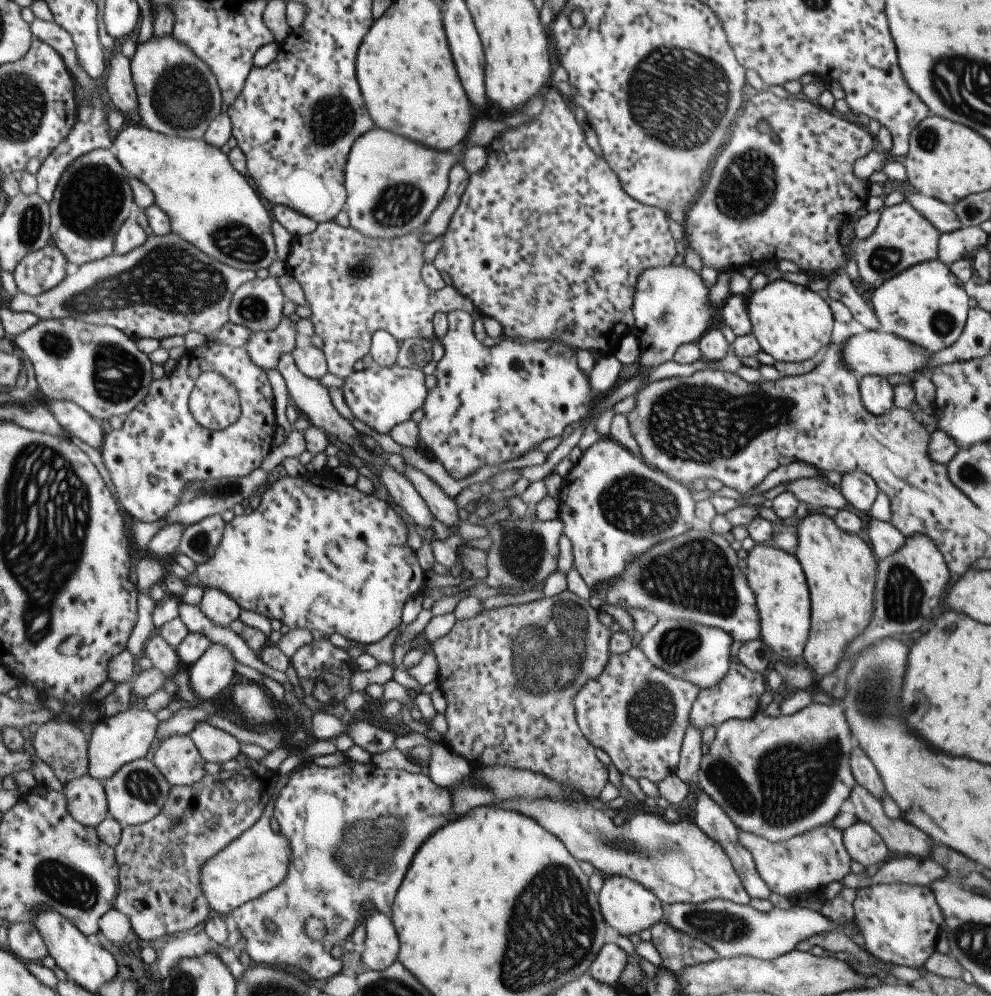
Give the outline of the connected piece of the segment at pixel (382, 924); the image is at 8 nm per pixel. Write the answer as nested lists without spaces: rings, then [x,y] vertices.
[[[371,914],[363,929],[364,942],[359,950],[362,963],[371,971],[385,970],[396,961],[399,952],[399,940],[390,917]]]

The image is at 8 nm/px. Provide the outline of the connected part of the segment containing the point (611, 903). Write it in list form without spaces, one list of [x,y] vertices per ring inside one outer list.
[[[612,876],[603,880],[600,891],[596,894],[599,910],[605,924],[627,938],[638,935],[643,930],[651,928],[661,920],[661,901],[653,896],[648,888],[629,880],[624,876]]]

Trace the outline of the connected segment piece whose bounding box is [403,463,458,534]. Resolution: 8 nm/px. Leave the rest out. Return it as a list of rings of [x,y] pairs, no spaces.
[[[403,463],[403,476],[411,483],[415,492],[421,496],[429,512],[445,524],[451,534],[457,534],[457,507],[453,499],[449,498],[443,490],[432,480],[430,480],[420,470],[411,465]]]

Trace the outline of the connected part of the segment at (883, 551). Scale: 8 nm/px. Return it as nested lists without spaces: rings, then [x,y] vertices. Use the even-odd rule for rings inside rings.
[[[871,518],[865,531],[877,560],[891,556],[905,542],[904,536],[890,522]]]

